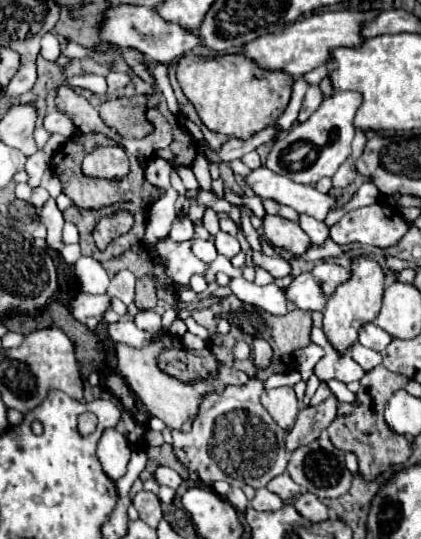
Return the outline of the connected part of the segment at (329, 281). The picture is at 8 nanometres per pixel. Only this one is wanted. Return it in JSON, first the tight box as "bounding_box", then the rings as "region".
{"bounding_box":[311,261,351,297],"region":[[[319,261],[319,263],[315,263],[315,269],[311,273],[313,273],[313,279],[321,285],[325,297],[331,297],[335,293],[337,285],[349,281],[349,277],[351,277],[349,269],[337,265],[333,261]]]}

